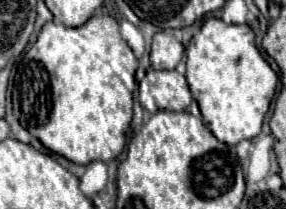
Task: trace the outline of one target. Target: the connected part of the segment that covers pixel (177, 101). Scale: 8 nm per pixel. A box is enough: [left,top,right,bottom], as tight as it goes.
[138,69,202,128]

